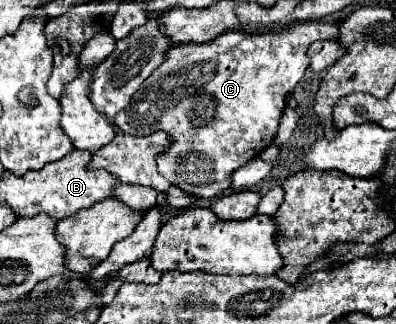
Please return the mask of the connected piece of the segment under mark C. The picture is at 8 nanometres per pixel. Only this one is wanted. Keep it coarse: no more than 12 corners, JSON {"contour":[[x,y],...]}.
{"contour":[[339,22],[177,44],[113,126],[215,198]]}

